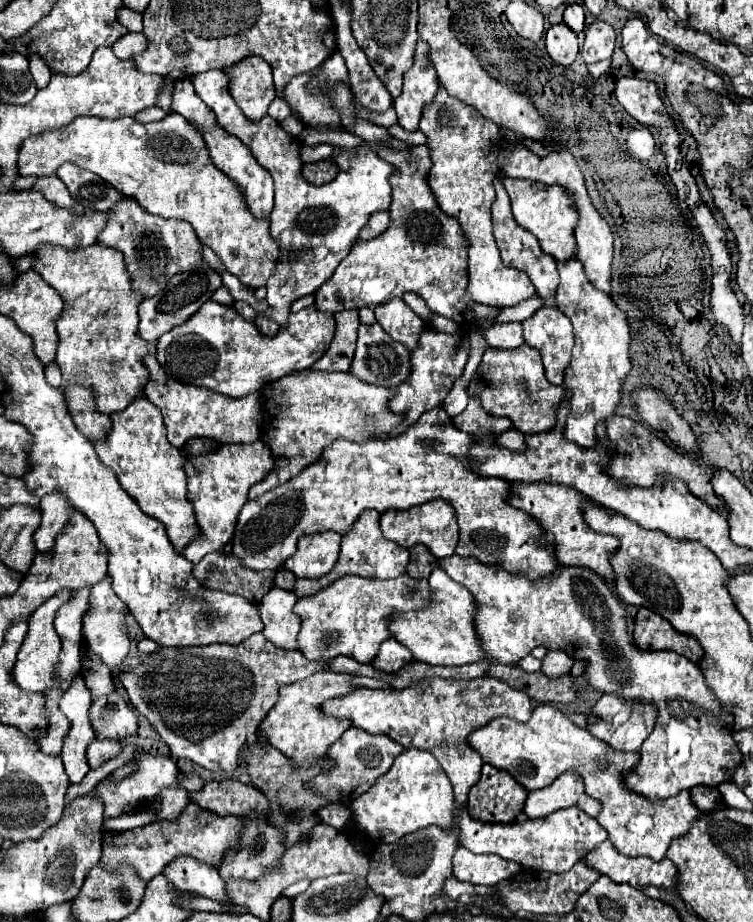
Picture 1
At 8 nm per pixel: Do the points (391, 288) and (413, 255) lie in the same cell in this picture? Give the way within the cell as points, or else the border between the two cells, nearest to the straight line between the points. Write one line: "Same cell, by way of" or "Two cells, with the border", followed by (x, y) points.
Same cell, by way of (390, 267)

